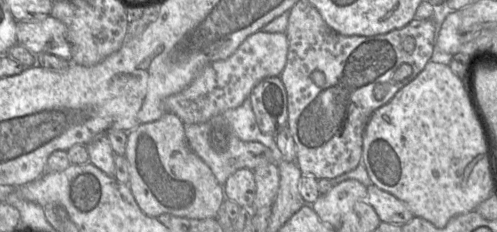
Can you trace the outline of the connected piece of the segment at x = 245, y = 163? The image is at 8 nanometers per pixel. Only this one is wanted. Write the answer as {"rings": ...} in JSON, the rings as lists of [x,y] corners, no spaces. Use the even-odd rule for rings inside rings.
{"rings":[[[217,115],[204,123],[184,124],[185,137],[189,147],[210,167],[219,184],[224,185],[228,177],[241,168],[256,169],[260,165],[275,163],[275,155],[260,142],[240,140],[225,117]]]}

